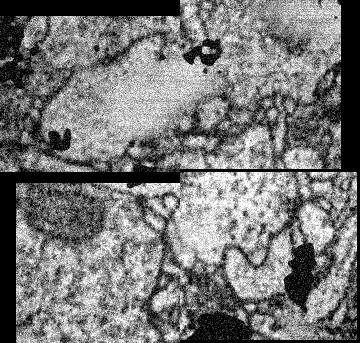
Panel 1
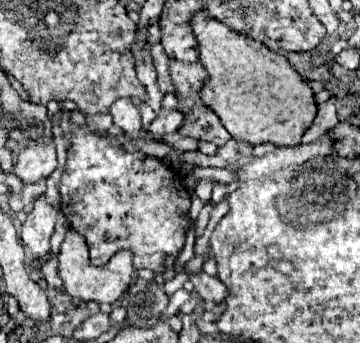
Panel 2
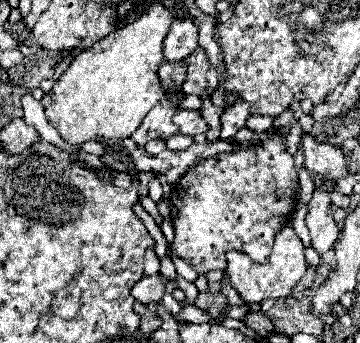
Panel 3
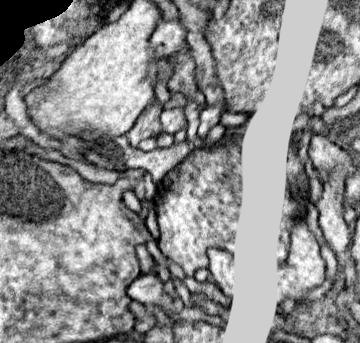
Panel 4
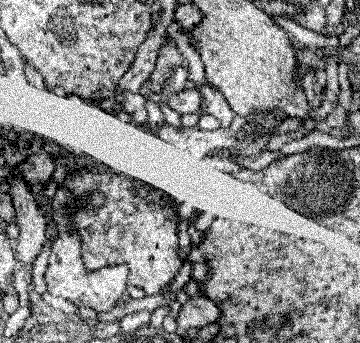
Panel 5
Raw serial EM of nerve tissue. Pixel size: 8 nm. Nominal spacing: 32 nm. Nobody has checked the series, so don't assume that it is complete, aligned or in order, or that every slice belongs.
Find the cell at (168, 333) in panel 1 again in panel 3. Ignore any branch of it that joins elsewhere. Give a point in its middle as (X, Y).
(149, 321)

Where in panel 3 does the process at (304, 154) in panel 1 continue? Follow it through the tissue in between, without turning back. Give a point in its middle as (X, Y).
(330, 164)

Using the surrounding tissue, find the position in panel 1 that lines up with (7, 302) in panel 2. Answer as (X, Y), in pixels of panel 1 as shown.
(348, 299)

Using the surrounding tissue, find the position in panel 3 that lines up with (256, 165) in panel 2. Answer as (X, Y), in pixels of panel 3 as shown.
(103, 165)

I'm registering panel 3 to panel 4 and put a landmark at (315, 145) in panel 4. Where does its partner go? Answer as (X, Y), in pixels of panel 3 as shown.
(306, 144)

